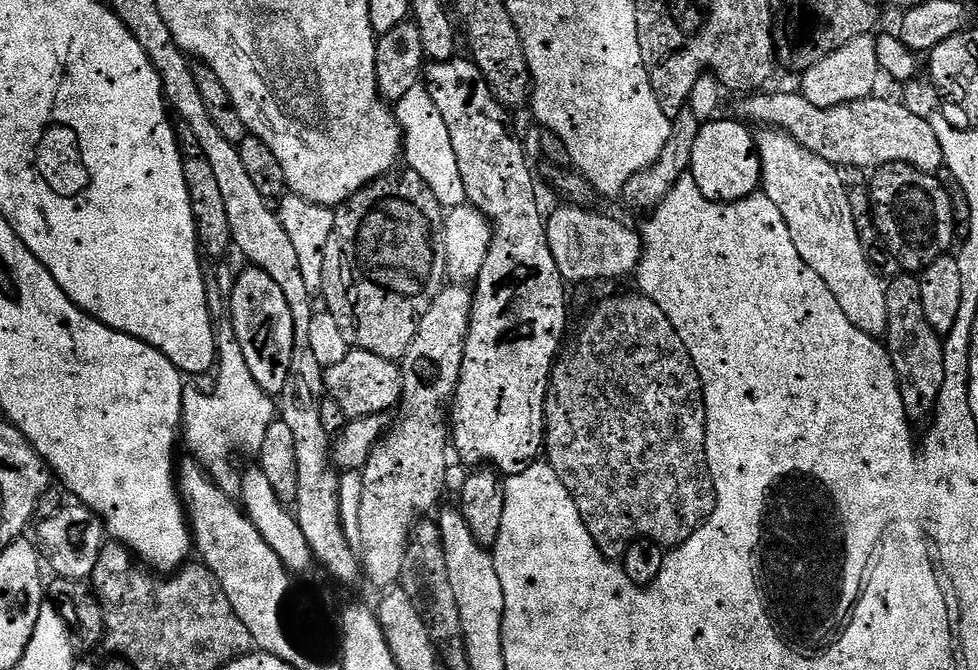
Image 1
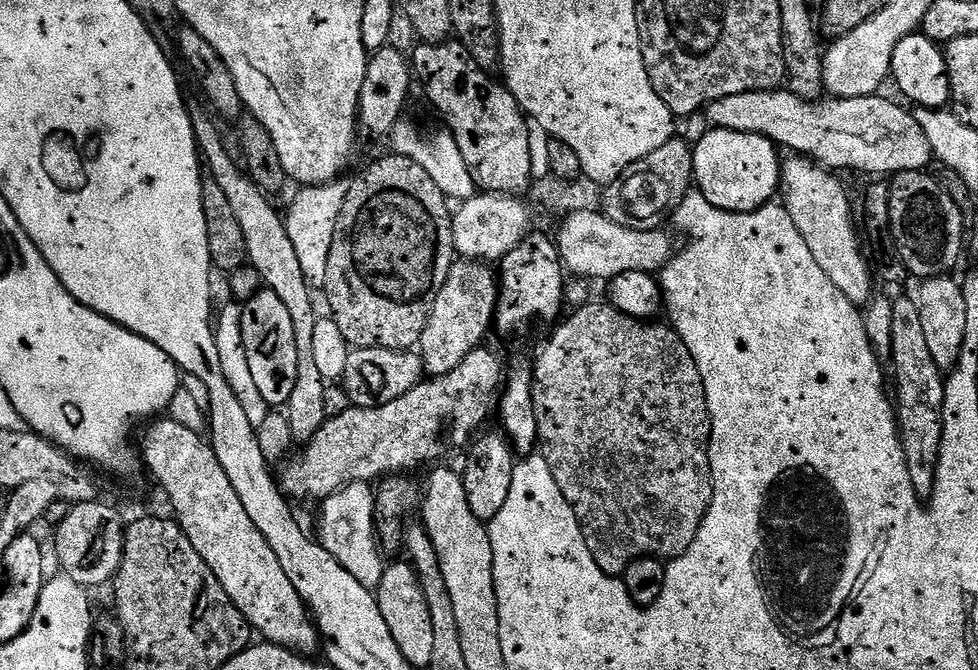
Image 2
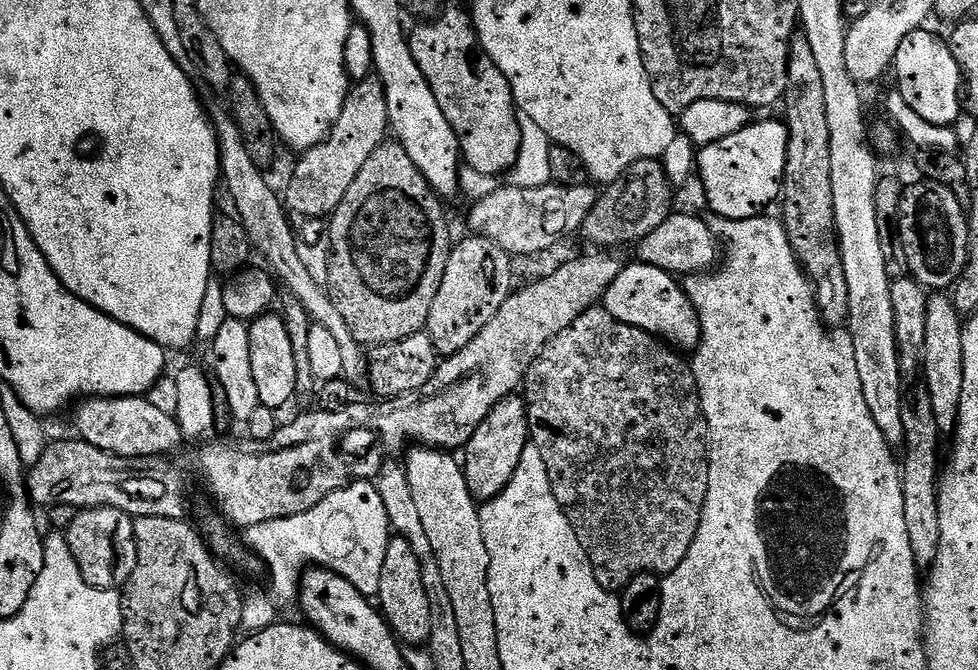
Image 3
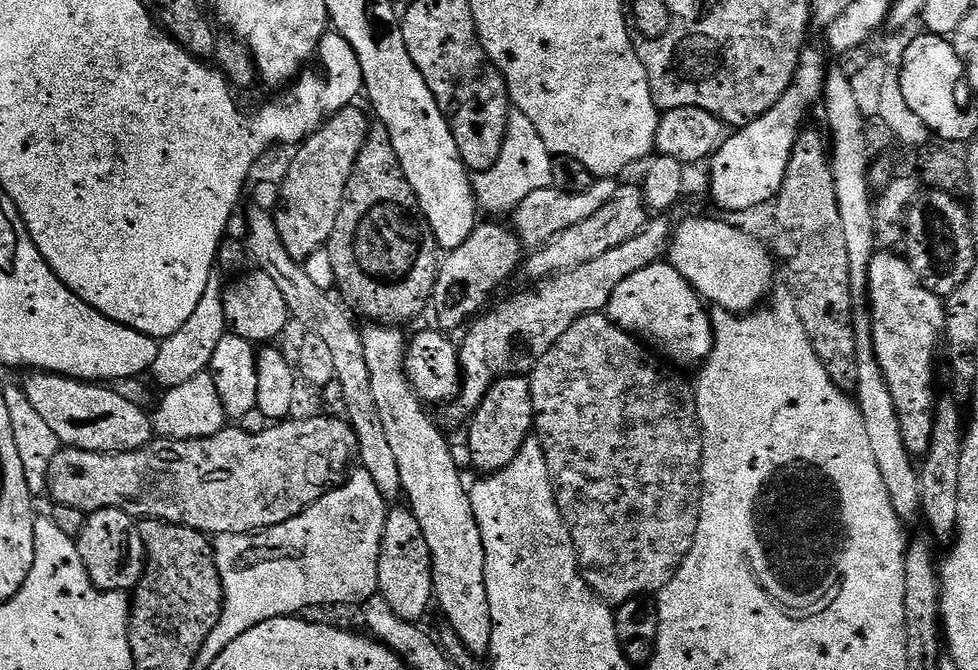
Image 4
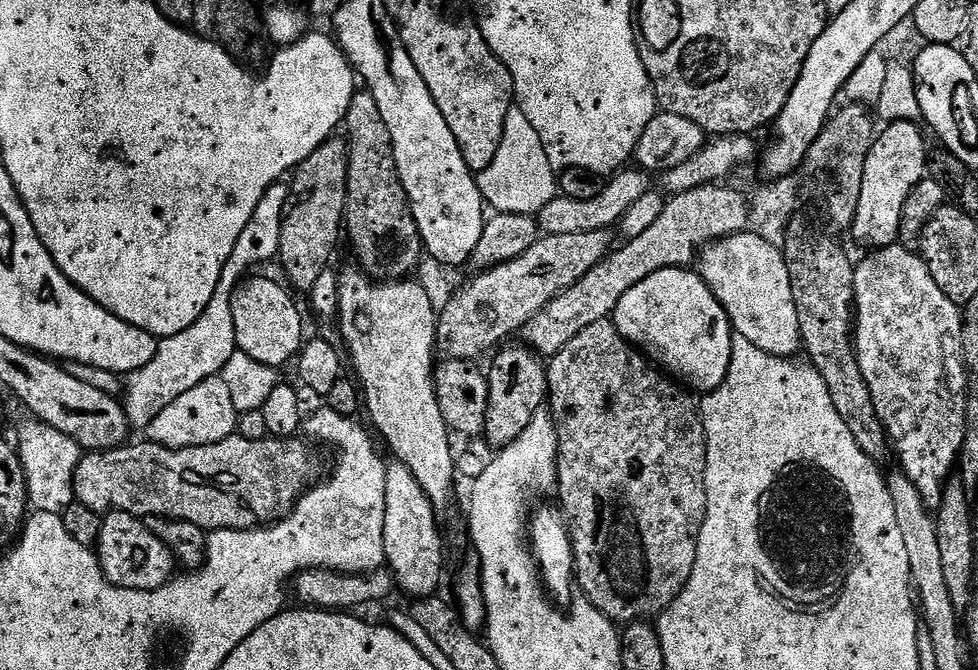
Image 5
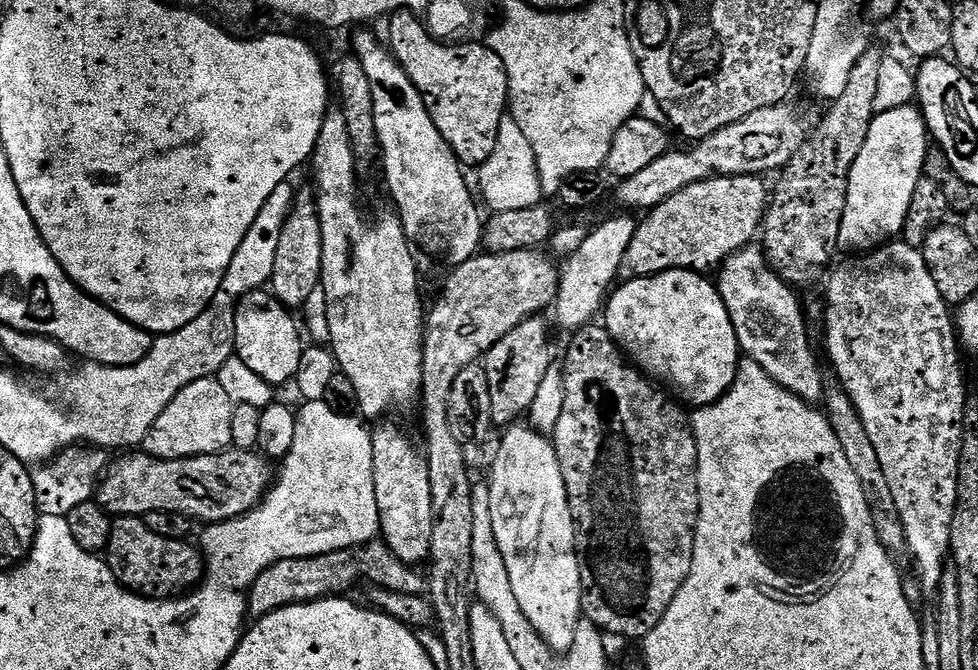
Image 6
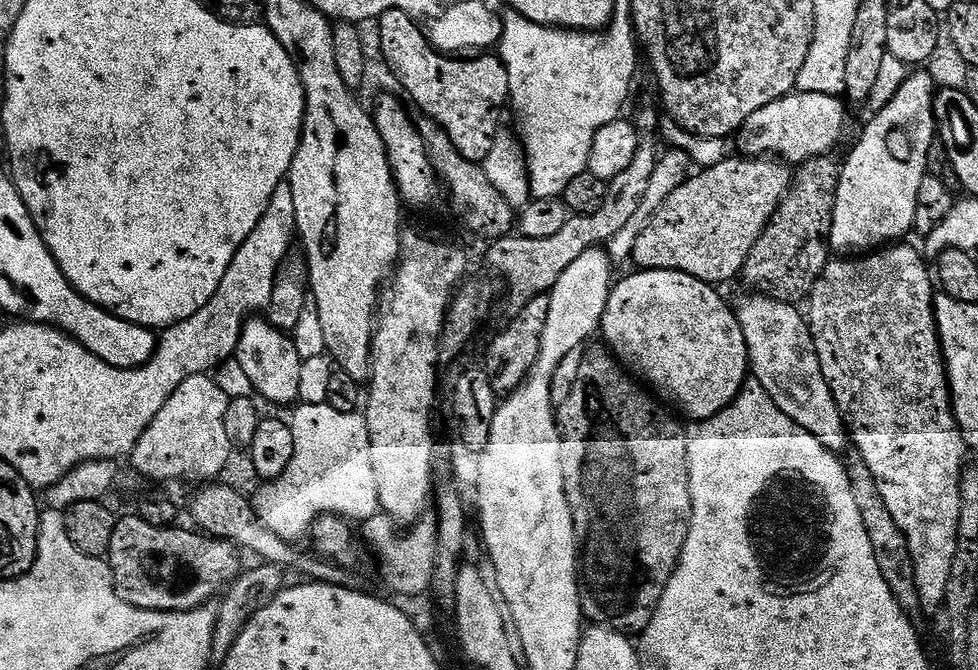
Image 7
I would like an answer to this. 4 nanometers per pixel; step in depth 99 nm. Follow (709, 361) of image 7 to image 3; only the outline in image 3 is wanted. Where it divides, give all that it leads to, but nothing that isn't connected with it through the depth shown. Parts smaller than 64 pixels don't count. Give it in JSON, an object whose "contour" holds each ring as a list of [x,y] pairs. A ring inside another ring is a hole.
{"contour":[[[633,262],[629,268],[621,267],[618,278],[604,292],[602,307],[618,322],[649,332],[681,353],[695,353],[700,346],[700,319],[684,293],[683,283],[673,273],[658,270],[658,266]]]}

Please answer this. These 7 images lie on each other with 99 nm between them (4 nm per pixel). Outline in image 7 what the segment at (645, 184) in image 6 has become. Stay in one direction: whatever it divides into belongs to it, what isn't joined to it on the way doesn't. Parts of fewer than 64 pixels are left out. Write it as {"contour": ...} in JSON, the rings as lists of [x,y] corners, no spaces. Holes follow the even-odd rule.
{"contour":[[[793,90],[770,102],[770,106],[754,110],[754,114],[746,118],[738,133],[739,151],[748,158],[769,156],[796,166],[816,156],[827,156],[843,138],[844,127],[848,124],[848,112],[843,103],[840,96]]]}

